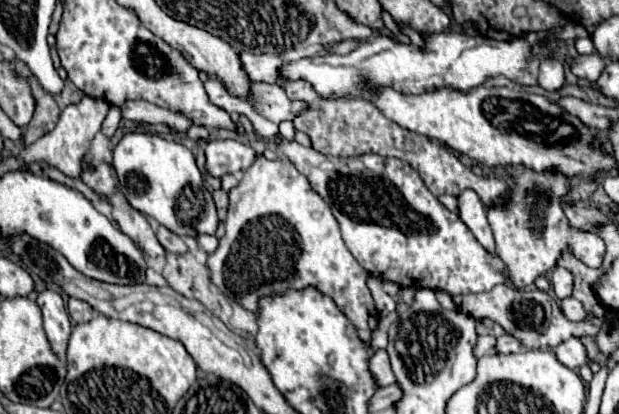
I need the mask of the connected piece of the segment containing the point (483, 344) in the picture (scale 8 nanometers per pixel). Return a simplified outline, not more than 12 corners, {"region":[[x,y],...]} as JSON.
{"region":[[478,336],[474,356],[476,358],[492,354],[494,338]]}

